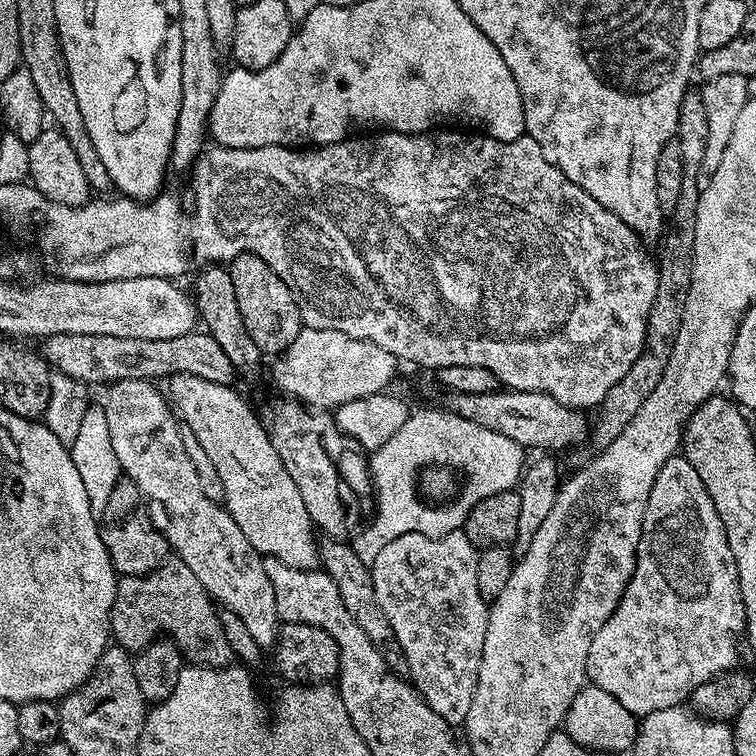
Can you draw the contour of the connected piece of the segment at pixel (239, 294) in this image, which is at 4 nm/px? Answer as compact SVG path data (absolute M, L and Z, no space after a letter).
M249 252L235 256L227 269L234 282L234 295L246 321L246 330L250 330L250 338L254 338L254 346L258 346L263 354L279 354L287 350L290 342L298 338L302 327L300 307L290 286L286 286L286 282L282 282L282 278L262 262L262 258Z

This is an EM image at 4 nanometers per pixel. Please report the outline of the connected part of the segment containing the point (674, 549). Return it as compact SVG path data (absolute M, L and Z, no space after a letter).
M682 454L670 457L658 470L658 478L654 478L654 486L650 490L650 498L646 502L646 510L642 518L642 530L640 541L636 551L636 569L614 610L614 614L594 634L590 642L590 650L586 658L586 677L594 686L606 690L606 694L614 694L626 710L630 710L638 718L654 714L654 710L666 710L683 705L691 697L692 691L702 682L710 678L722 675L723 672L731 672L736 664L736 635L743 633L744 627L744 603L738 586L738 574L734 554L730 554L730 542L726 542L726 530L722 526L722 518L718 510L714 510L714 502L710 494L706 494L706 486L702 486L702 478L698 478L698 470L690 466L690 462Z

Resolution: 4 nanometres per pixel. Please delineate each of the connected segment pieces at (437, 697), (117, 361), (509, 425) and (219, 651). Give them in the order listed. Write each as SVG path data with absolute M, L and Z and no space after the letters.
M463 530L447 534L442 538L428 538L425 534L410 533L395 538L381 551L378 558L371 564L374 578L374 594L378 598L378 606L382 606L382 614L386 614L386 622L390 622L392 640L398 645L398 651L404 658L404 668L410 677L410 683L420 693L430 710L438 714L438 718L446 718L446 722L453 726L463 725L466 714L470 714L470 702L474 702L474 690L478 686L478 666L482 662L482 642L486 642L486 626L488 625L489 601L478 594L478 549L466 538Z
M197 330L182 338L118 338L98 334L54 334L43 337L42 355L49 369L76 379L87 386L109 386L117 380L136 379L155 381L155 376L171 378L178 374L194 374L194 378L206 378L206 382L232 384L238 373L226 358L226 353L214 342L207 331Z
M497 390L486 394L464 394L448 392L442 401L447 411L462 418L470 418L486 430L506 434L514 438L526 450L532 448L568 448L571 444L580 444L590 436L590 420L581 409L571 408L558 402L550 394L541 392L518 392L515 390Z
M172 558L144 576L120 576L116 582L110 636L119 647L135 654L161 638L175 642L189 665L227 668L234 657L217 605L198 577L180 559Z

